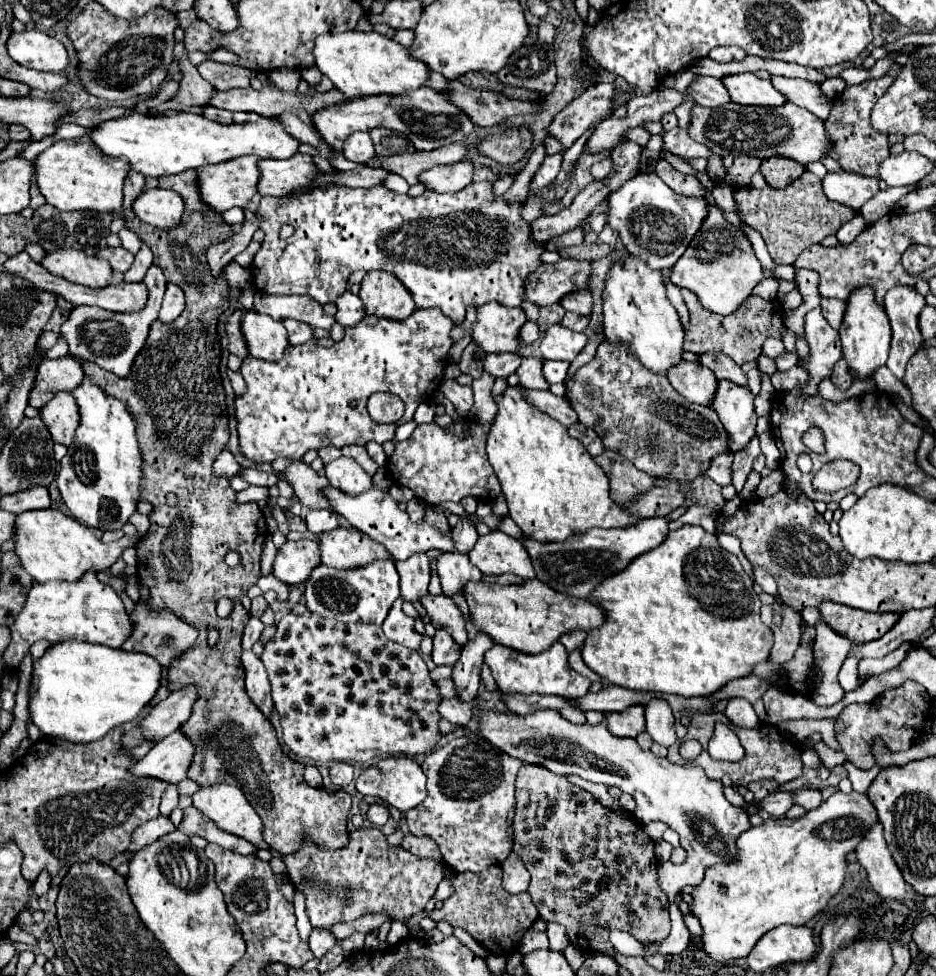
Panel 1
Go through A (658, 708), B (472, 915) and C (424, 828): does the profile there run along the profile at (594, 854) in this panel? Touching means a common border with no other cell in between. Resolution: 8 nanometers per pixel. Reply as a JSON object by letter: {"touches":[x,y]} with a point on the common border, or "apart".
{"A":"apart","B":{"touches":[533,903]},"C":{"touches":[514,807]}}

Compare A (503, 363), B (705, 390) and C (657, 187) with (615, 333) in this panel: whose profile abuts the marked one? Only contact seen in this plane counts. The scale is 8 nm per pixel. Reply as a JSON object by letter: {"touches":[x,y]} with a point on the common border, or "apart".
{"A":"apart","B":{"touches":[670,366]},"C":{"touches":[647,263]}}

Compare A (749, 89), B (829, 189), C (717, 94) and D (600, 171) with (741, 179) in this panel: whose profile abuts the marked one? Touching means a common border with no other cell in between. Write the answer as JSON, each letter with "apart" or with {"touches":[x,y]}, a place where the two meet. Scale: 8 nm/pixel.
{"A":"apart","B":"apart","C":"apart","D":"apart"}

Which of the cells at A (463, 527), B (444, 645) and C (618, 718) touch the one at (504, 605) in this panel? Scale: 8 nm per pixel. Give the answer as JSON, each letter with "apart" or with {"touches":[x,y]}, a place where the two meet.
{"A":"apart","B":"apart","C":"apart"}

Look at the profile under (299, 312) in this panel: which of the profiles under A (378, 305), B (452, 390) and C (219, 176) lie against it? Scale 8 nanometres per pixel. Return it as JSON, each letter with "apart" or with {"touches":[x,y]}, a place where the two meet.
{"A":"apart","B":"apart","C":"apart"}

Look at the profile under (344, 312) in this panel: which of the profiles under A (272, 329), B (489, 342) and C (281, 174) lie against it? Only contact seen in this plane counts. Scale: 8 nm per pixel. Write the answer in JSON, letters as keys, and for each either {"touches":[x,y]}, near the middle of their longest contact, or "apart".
{"A":"apart","B":"apart","C":"apart"}

